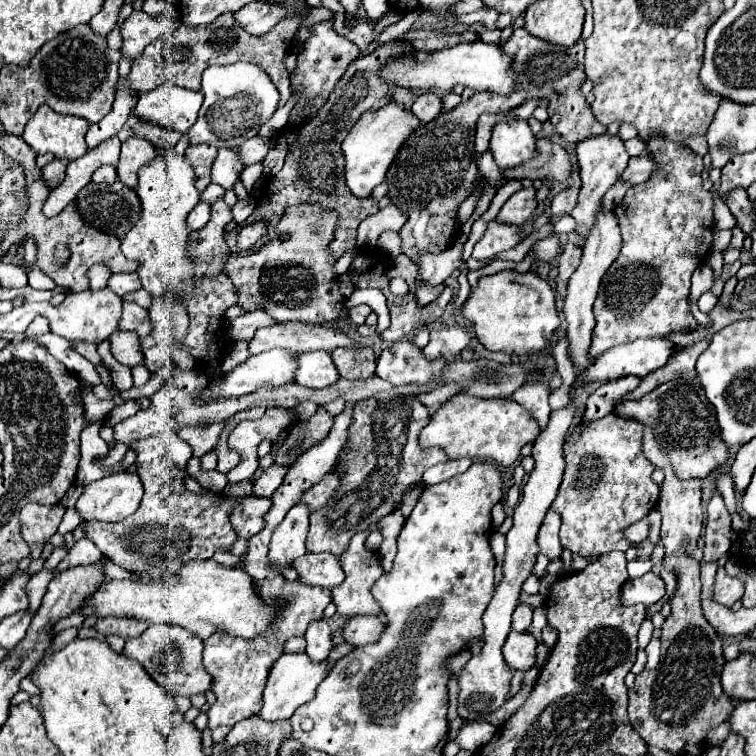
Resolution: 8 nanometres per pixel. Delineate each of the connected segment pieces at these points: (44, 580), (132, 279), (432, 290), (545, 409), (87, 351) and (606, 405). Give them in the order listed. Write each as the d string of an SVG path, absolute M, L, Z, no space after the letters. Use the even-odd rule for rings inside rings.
M43 569L43 571L35 573L35 575L29 579L29 583L26 585L26 593L29 601L28 611L37 611L37 609L39 609L41 599L43 599L43 595L45 595L45 591L47 591L47 585L49 585L49 581L51 581L53 577L55 577L53 571Z
M113 273L109 279L109 287L119 297L123 297L125 293L137 291L141 287L141 283L139 283L139 277L135 273Z
M417 283L415 297L417 297L419 305L427 305L427 303L431 303L433 299L437 299L437 297L439 297L439 293L443 291L443 287L445 287L445 285L437 285L437 287L425 287L425 285L419 285L419 283Z
M525 383L523 387L519 387L519 391L515 391L515 395L511 399L517 401L521 407L525 407L535 417L535 421L539 423L539 427L543 431L547 427L549 413L551 413L547 397L549 397L547 385L543 385L543 383Z
M77 342L73 343L72 347L77 351L77 353L81 353L85 359L89 359L93 365L101 365L101 367L105 367L105 369L107 369L107 373L111 373L111 371L109 371L109 367L107 367L107 365L103 365L101 357L97 355L95 345L83 345L83 342Z
M625 377L625 379L619 379L619 381L609 381L601 387L597 387L591 395L589 395L589 401L587 401L587 411L585 411L585 419L591 421L591 419L601 419L605 415L609 415L615 407L615 403L619 399L623 399L625 395L629 395L637 385L639 385L639 377Z

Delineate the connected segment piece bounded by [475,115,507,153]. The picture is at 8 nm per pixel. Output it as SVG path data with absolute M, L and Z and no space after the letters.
M481 115L477 121L477 133L475 133L475 149L477 153L485 153L489 149L489 139L491 139L491 127L507 117L501 115Z

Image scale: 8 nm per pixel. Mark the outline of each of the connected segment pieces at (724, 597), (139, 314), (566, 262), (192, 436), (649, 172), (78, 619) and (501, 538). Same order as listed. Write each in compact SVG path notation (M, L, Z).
M719 567L713 585L713 599L725 607L731 607L741 597L743 597L743 583L737 577L729 577L725 569Z
M123 303L123 317L121 317L119 329L133 331L133 333L139 335L139 339L143 339L143 337L151 335L153 323L151 323L151 319L149 319L145 309L141 309L135 303Z
M567 243L563 247L563 253L559 255L559 275L555 279L555 291L559 297L565 297L565 289L567 289L567 281L571 277L571 273L577 269L579 261L581 261L581 255L583 251L571 243Z
M217 421L211 425L199 425L199 427L185 427L183 429L183 441L187 441L193 447L195 457L201 457L201 455L215 449L219 435L225 427L223 423L225 421Z
M645 155L645 157L631 157L629 165L627 165L627 171L621 175L623 179L627 179L631 185L637 185L637 183L643 183L647 179L653 177L655 173L655 159L651 155Z
M73 613L73 615L69 615L67 619L61 619L61 623L55 625L55 633L63 631L63 629L67 629L67 627L81 627L83 621L85 621L85 615L83 615L83 613Z
M498 532L490 535L489 543L497 563L503 564L505 555L505 536Z

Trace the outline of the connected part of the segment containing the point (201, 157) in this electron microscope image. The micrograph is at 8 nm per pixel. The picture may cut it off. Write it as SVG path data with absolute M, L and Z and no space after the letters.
M189 145L185 155L191 159L197 175L197 187L199 191L205 191L207 185L211 183L211 165L217 157L217 149L211 145Z

